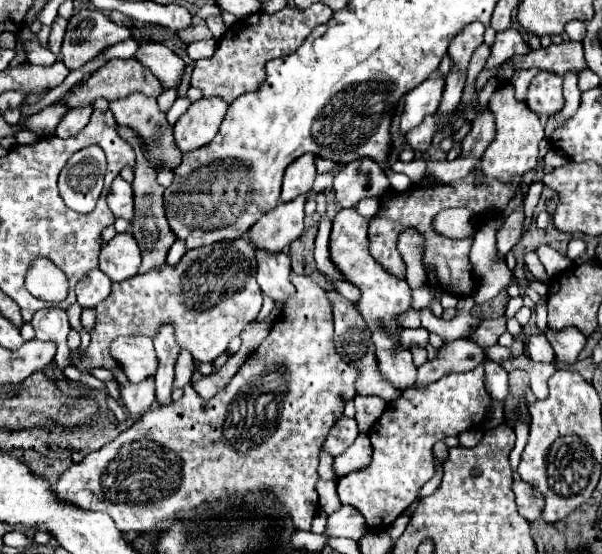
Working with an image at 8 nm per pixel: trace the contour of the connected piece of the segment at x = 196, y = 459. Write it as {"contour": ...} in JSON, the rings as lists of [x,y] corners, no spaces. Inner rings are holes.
{"contour":[[[291,276],[291,282],[297,288],[297,294],[287,302],[283,314],[279,316],[279,320],[275,322],[275,326],[271,328],[269,336],[259,344],[259,348],[243,362],[243,366],[239,368],[239,372],[235,374],[235,378],[229,382],[229,386],[225,390],[221,390],[221,394],[213,396],[211,400],[203,400],[193,384],[185,384],[183,386],[183,398],[179,402],[171,402],[169,406],[163,408],[153,408],[149,410],[149,414],[145,414],[145,418],[137,420],[131,428],[127,428],[125,432],[121,432],[113,442],[105,444],[101,450],[91,452],[83,462],[73,464],[57,482],[55,486],[55,494],[61,502],[67,502],[75,508],[81,508],[85,512],[105,512],[113,518],[115,526],[121,532],[137,532],[137,534],[155,534],[163,528],[163,522],[171,522],[171,520],[181,520],[179,516],[187,516],[193,510],[199,508],[215,508],[215,506],[223,506],[223,504],[235,504],[241,502],[247,494],[253,496],[263,496],[267,500],[275,500],[279,512],[283,512],[285,516],[289,516],[289,520],[293,522],[293,526],[297,530],[309,530],[311,522],[315,518],[315,514],[319,512],[319,494],[317,494],[317,466],[319,466],[319,450],[329,434],[329,430],[333,428],[333,424],[337,422],[337,418],[341,418],[343,408],[349,400],[355,398],[355,378],[357,378],[357,370],[351,368],[335,350],[333,344],[333,314],[331,314],[331,302],[325,296],[325,290],[311,280],[309,276]]]}

